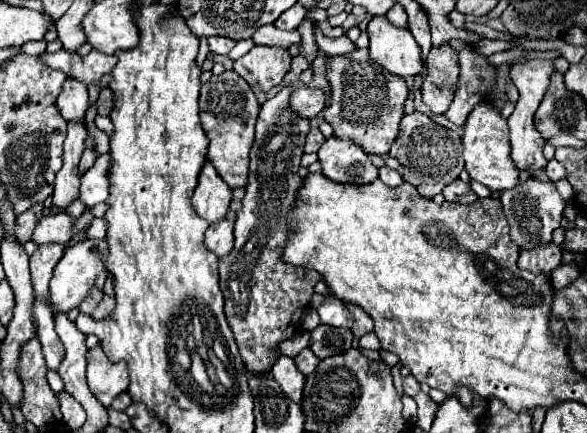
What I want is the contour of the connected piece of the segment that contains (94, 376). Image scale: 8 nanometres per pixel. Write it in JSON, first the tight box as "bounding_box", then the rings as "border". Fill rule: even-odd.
{"bounding_box":[86,346,130,408],"border":[[[100,346],[88,350],[88,356],[90,356],[90,364],[88,364],[88,372],[86,372],[88,388],[94,394],[94,398],[104,408],[108,408],[112,404],[112,400],[128,388],[128,384],[130,384],[128,368],[122,362],[120,364],[110,362]]]}

